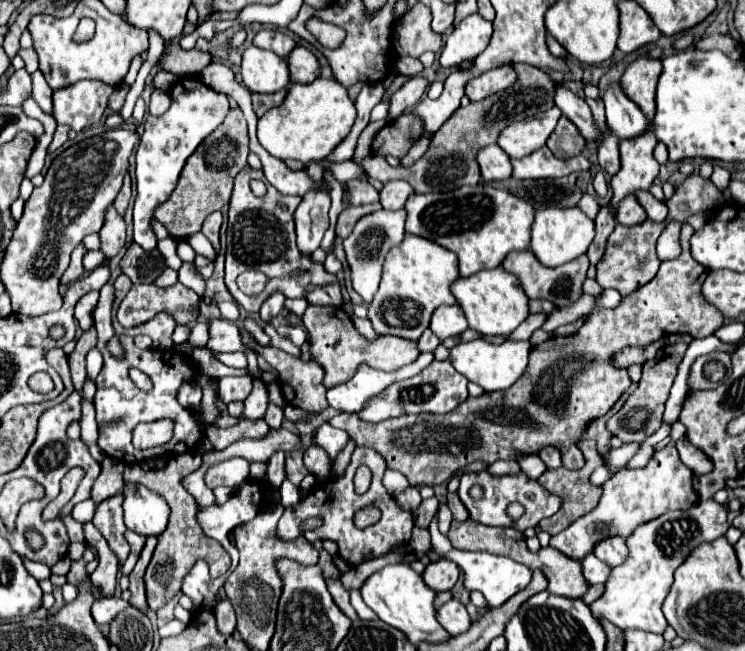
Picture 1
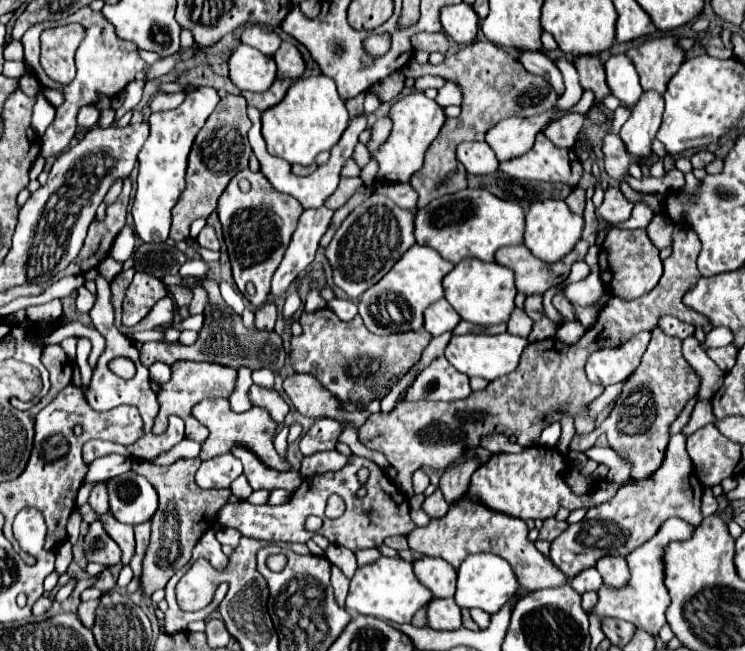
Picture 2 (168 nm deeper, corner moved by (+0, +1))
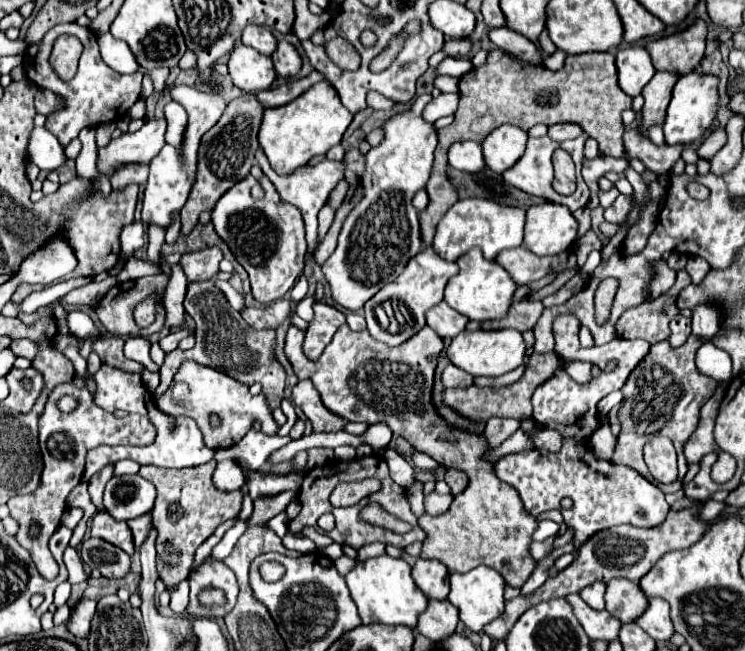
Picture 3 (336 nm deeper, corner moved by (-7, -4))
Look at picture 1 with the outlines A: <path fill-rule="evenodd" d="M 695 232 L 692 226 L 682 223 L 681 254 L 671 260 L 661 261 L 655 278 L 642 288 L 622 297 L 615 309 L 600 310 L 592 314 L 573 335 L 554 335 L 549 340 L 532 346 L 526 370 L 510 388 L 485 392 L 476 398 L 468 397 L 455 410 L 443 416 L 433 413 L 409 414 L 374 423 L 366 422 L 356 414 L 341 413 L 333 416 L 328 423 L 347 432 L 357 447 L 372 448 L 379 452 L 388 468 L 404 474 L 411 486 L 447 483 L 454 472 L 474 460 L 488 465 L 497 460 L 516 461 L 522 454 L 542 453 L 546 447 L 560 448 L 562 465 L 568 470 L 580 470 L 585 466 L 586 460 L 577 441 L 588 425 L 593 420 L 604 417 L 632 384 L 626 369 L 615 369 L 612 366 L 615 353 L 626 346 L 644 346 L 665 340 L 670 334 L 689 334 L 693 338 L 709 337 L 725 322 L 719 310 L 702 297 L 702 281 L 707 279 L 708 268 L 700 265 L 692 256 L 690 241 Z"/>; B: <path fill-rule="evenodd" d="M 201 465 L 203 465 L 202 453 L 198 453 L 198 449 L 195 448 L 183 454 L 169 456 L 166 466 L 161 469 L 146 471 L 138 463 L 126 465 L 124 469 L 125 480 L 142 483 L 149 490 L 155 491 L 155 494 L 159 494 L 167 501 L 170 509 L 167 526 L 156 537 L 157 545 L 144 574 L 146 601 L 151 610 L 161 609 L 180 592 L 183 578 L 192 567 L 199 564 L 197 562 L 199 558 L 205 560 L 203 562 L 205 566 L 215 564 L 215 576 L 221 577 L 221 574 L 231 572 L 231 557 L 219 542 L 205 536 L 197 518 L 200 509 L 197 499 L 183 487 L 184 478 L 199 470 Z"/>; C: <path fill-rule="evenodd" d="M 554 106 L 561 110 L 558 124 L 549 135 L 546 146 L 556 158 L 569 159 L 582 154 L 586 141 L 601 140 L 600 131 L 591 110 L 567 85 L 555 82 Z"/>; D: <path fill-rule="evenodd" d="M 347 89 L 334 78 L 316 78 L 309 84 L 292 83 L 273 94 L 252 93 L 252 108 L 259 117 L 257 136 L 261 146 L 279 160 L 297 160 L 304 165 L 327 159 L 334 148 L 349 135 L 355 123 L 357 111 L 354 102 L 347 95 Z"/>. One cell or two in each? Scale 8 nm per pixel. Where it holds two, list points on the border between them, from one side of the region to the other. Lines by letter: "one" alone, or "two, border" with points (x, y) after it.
A: one
B: one
C: two, border (562, 115), (565, 115), (574, 124), (586, 140)
D: two, border (288, 87), (282, 101), (278, 105), (267, 109), (259, 117)

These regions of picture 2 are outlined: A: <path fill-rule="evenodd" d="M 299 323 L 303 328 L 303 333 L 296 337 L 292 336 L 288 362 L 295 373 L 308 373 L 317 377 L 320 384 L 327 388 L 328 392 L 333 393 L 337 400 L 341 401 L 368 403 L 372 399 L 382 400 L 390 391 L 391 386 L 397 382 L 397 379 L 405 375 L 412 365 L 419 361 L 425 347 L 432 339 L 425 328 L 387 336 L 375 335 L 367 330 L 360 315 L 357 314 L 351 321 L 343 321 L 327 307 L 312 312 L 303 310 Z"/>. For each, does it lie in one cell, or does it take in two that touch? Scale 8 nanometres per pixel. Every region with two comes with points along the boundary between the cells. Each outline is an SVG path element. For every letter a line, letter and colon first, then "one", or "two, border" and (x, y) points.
A: one

